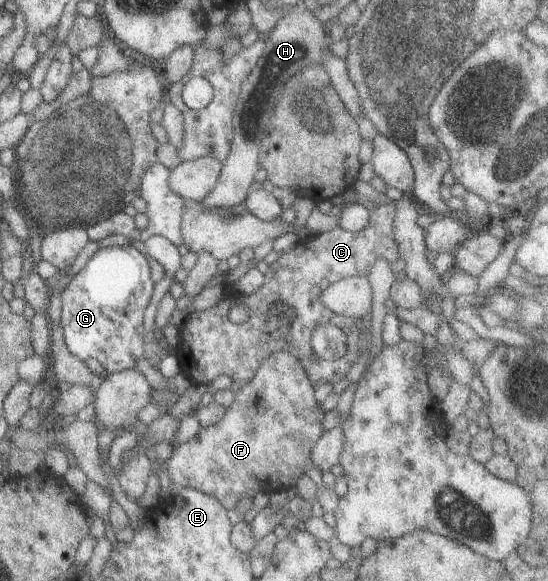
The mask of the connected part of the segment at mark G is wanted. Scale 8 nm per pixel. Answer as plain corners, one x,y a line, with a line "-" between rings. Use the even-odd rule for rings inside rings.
123,244
98,250
60,292
60,323
69,353
85,361
92,357
108,374
133,368
143,355
141,327
154,283
142,252

